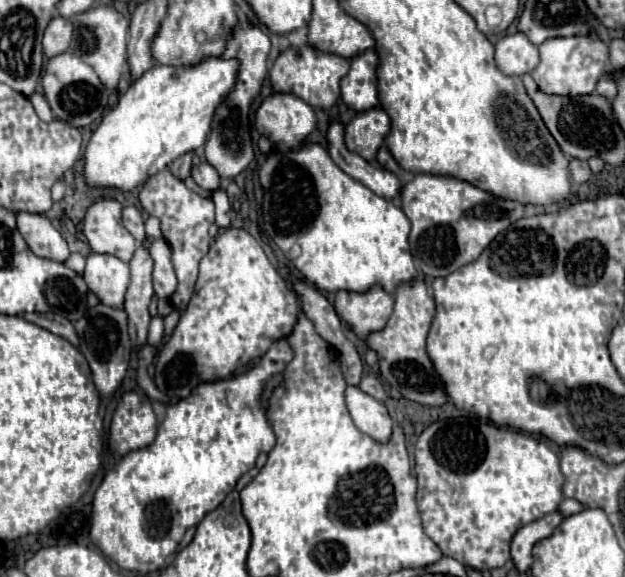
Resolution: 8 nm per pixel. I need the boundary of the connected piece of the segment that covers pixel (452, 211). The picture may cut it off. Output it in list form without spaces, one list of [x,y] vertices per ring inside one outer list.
[[[416,175],[404,185],[400,199],[412,223],[410,249],[414,263],[426,277],[446,277],[474,263],[498,233],[524,217],[526,209],[518,201],[494,197],[472,183],[442,175]]]

